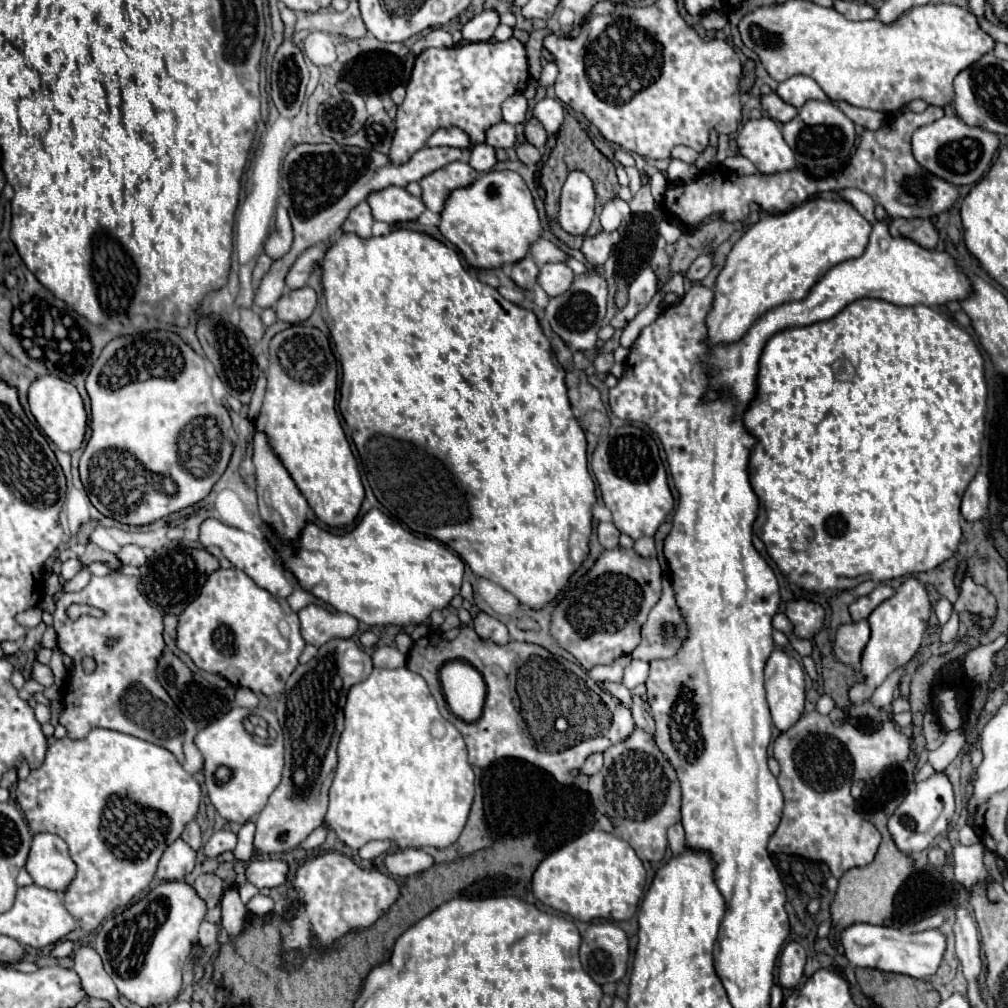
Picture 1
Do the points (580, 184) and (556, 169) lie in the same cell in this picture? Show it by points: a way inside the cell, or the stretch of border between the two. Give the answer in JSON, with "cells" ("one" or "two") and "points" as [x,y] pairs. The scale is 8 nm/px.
{"cells":"two","points":[[583,236],[570,235],[557,222],[559,194],[567,176],[575,170],[586,173],[592,180],[595,191]]}

